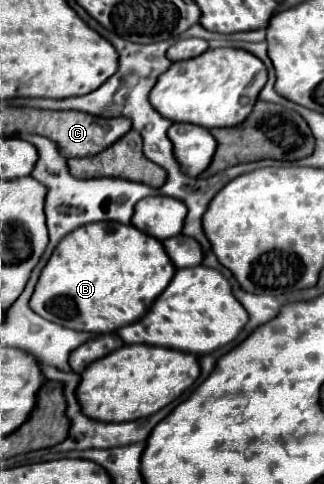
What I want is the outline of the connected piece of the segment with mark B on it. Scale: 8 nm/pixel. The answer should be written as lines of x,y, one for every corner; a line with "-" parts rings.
87,223
55,247
41,271
31,307
45,319
89,333
113,333
141,319
175,275
163,243
135,225

